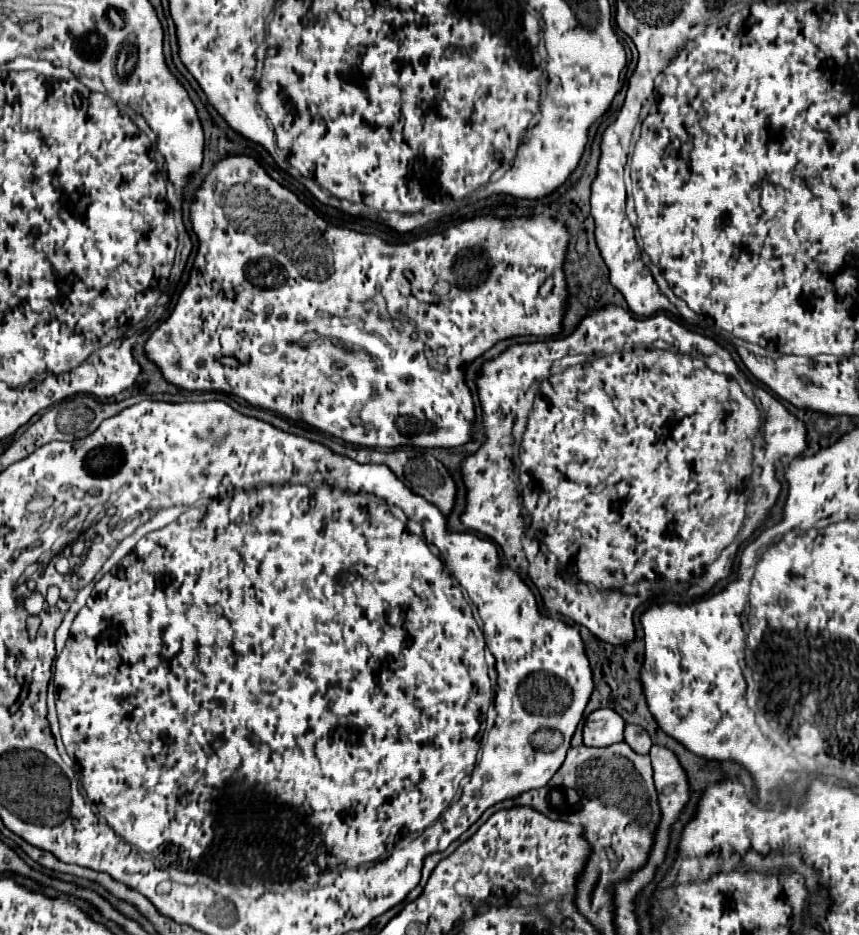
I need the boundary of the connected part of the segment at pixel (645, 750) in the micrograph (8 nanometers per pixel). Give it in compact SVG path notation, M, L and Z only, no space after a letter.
M627 724L625 728L625 742L637 752L637 754L649 754L653 742L649 738L649 734L641 728L641 726L635 726L635 724Z

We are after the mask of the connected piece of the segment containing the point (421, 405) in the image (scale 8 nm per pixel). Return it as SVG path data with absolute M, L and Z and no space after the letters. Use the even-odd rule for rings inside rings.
M229 154L213 164L207 178L201 182L201 186L195 190L195 198L191 202L191 226L199 240L199 252L195 256L195 264L191 268L189 280L183 286L183 292L179 296L177 306L173 308L171 316L149 336L145 342L145 356L151 364L159 368L163 378L183 390L189 392L223 392L229 396L237 396L254 407L273 412L285 417L290 422L305 422L323 433L330 434L345 442L351 442L353 446L367 446L367 448L401 448L401 446L415 446L415 448L457 448L463 444L473 442L473 426L475 426L475 404L473 396L465 384L463 364L477 360L485 354L485 350L493 348L499 340L507 340L513 336L537 336L537 338L553 338L561 334L563 330L563 314L567 312L567 282L563 274L563 262L567 256L567 242L571 240L567 234L565 222L561 222L557 216L539 214L529 218L497 218L495 214L487 216L475 216L471 220L465 220L457 226L447 228L441 234L431 234L421 240L409 242L409 244L387 244L379 236L369 236L349 229L346 226L337 225L317 216L313 208L309 208L305 202L301 202L291 190L285 190L279 182L275 182L265 168L249 154ZM409 270L415 280L413 284L403 276L403 272ZM547 276L555 278L555 286L547 298L539 296L541 284L547 280ZM437 280L447 280L451 284L449 294L443 298L441 304L425 304L419 302L411 294L411 286L419 290L433 290L433 284ZM375 298L385 300L385 310L389 310L389 318L395 320L381 320L373 308ZM307 332L318 334L315 340L305 342L303 334ZM227 358L235 358L239 362L237 368L231 368L225 364Z

